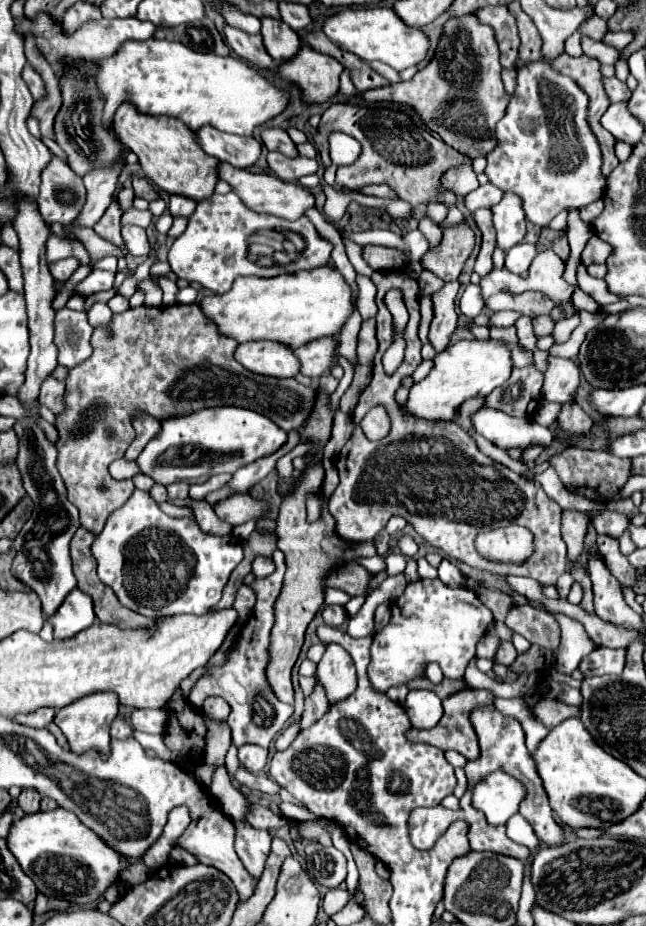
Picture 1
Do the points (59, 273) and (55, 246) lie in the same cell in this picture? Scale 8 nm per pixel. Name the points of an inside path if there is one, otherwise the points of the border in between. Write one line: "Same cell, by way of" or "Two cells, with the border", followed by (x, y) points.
Two cells, with the border (49, 263), (55, 262), (56, 260), (63, 260), (69, 257), (77, 258), (79, 262)

